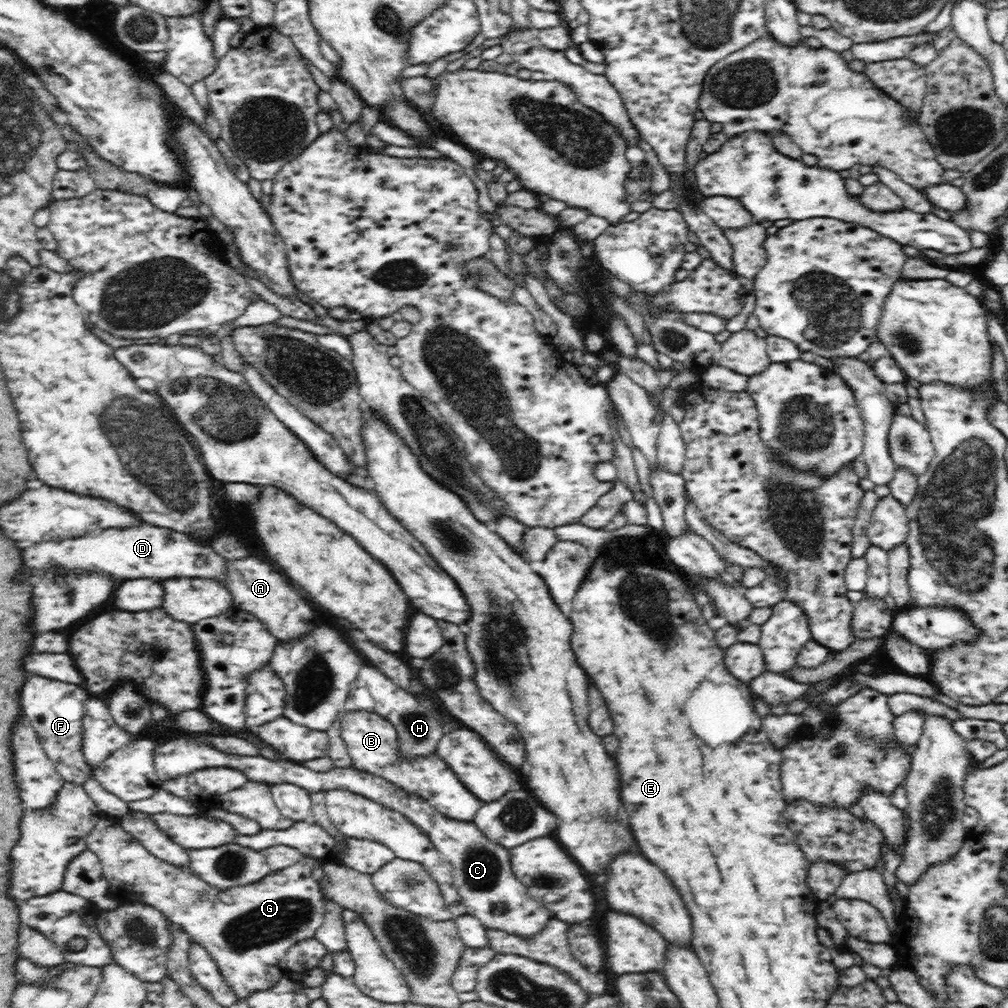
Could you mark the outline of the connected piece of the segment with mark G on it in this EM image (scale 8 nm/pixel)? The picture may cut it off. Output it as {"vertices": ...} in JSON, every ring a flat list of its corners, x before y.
{"vertices":[[102,815,96,820,96,826,88,837,88,846,101,860,102,868,113,897,122,899,133,898,148,906,157,908,172,925,186,932,193,943,206,948,214,963,218,965,222,978,232,989,238,1000,246,1000,253,993,272,990,276,987,282,976,288,975,286,954,290,947,315,937,315,934,324,923,325,898,312,878,314,868,322,867,325,861,310,855,302,855,296,864,291,867,276,870,262,880,246,886,224,888,220,890,210,886,194,873,186,873,180,867,172,866,168,862,158,860,147,848,138,842,129,832,121,826,110,825,108,816]]}

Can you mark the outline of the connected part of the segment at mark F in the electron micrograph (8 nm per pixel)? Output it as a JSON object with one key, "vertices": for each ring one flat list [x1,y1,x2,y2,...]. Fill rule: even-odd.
{"vertices":[[32,676,22,690,22,708,28,721,32,723,32,729,37,732,46,756,52,760,58,774,62,776,65,782,83,785,86,780,93,776,93,768,88,765,88,761,84,759,84,751,82,751,83,728,82,718,84,718,86,700,88,700,88,692,82,690,78,684,68,684,59,680,46,680,42,676]]}

